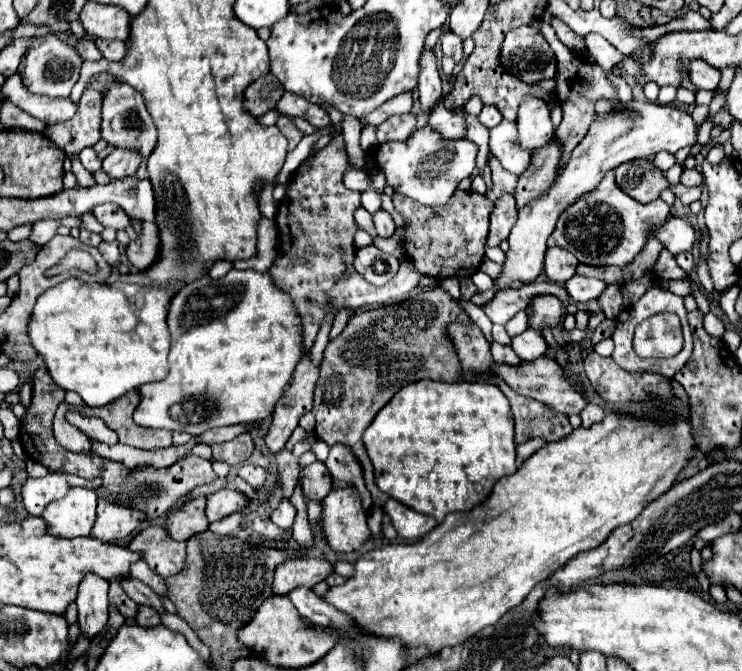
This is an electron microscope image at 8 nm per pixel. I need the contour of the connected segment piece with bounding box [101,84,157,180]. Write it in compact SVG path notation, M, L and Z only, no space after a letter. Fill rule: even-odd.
M111 84L105 98L103 98L103 124L101 124L101 136L119 148L133 148L137 152L141 152L141 168L135 172L135 176L139 180L149 178L149 172L145 170L145 160L149 156L149 152L153 152L155 144L157 144L157 128L145 108L143 96L131 88L129 84Z

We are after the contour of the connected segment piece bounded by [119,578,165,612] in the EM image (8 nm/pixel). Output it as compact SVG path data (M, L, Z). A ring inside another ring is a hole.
M127 578L127 580L119 580L119 584L121 584L123 590L127 592L127 596L129 596L131 600L135 600L137 604L151 606L151 608L155 608L157 612L165 612L163 604L161 604L161 598L159 598L147 584L143 584L141 580Z

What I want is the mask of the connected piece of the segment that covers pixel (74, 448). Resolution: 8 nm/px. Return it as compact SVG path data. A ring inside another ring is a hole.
M61 402L57 412L55 412L55 438L57 442L71 450L71 452L91 452L91 442L87 438L87 434L83 434L81 430L71 430L71 424L65 420L65 412L69 410L67 402Z

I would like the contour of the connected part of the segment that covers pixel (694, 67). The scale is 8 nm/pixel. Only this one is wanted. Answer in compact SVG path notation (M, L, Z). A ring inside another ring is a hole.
M693 60L693 64L689 64L689 74L699 90L715 90L721 80L721 72L703 60Z

